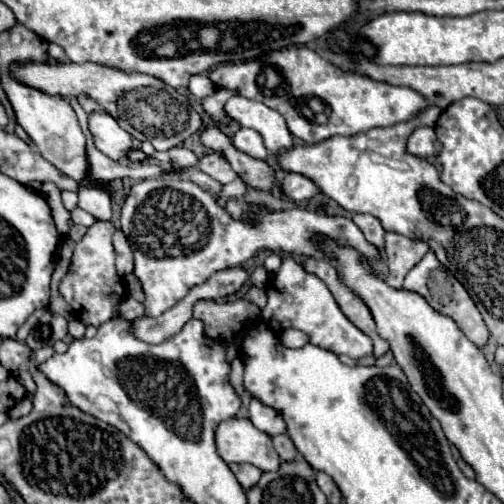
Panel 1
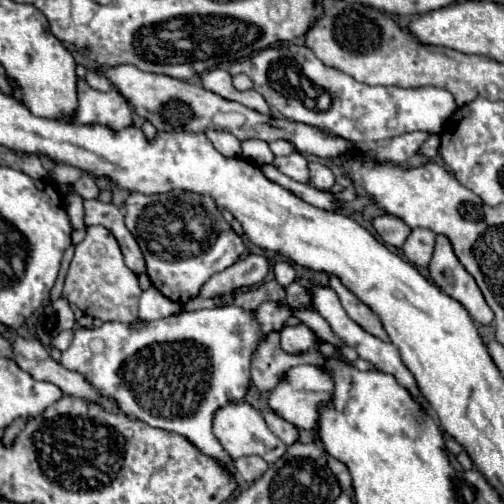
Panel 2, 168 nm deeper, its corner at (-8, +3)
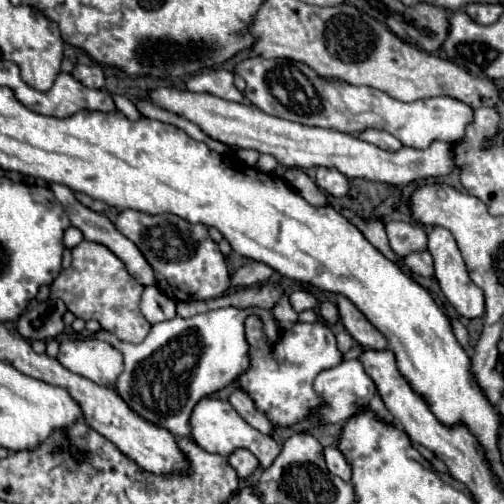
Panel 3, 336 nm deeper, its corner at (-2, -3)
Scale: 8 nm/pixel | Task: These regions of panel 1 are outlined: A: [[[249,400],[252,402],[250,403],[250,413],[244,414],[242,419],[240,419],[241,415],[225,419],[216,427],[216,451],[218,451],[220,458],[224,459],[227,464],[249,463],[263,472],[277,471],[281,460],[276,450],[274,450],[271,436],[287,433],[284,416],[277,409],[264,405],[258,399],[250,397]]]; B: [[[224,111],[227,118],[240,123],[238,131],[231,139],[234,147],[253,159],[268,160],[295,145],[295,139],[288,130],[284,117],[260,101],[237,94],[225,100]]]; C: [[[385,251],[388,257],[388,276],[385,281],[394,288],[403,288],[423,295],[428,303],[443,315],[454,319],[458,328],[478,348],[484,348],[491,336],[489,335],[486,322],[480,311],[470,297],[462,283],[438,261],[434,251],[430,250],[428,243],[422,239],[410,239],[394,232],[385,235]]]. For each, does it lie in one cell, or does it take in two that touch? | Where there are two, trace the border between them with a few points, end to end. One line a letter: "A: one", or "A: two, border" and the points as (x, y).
A: two, border (247, 414), (248, 419), (257, 428), (270, 436)
B: two, border (239, 127), (245, 126), (248, 129), (255, 130), (260, 135), (263, 147), (270, 157)
C: two, border (429, 249), (406, 273), (402, 282), (403, 287)

